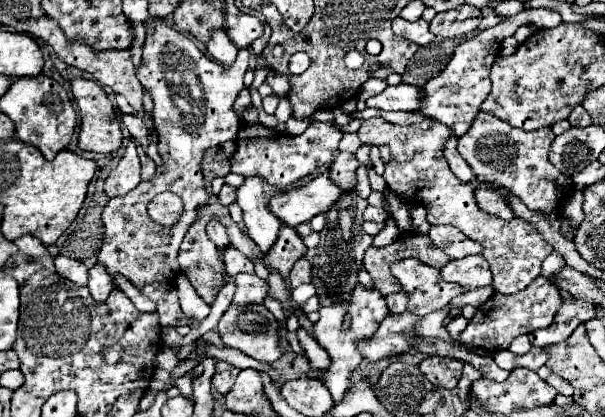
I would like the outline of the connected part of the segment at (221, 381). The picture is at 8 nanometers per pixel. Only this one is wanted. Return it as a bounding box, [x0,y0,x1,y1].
[211,362,241,394]

